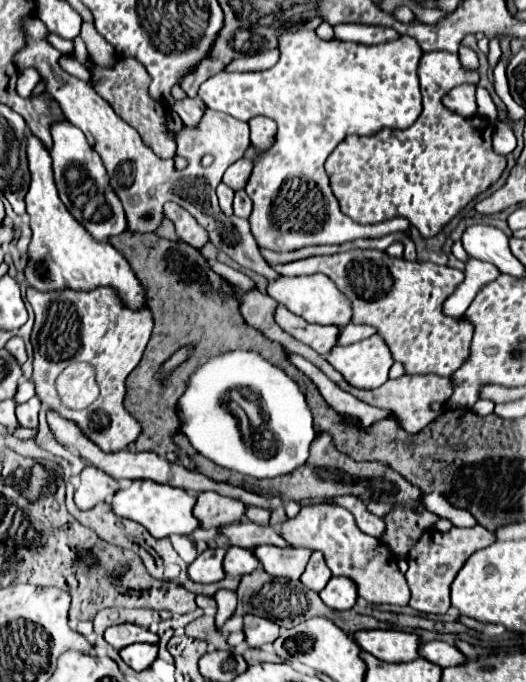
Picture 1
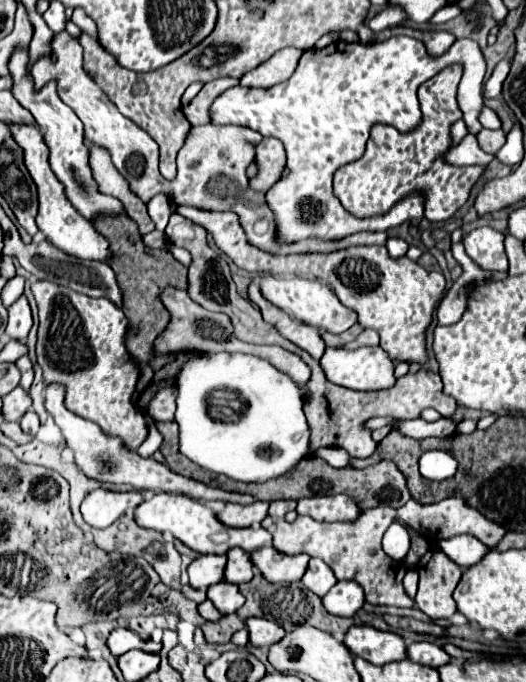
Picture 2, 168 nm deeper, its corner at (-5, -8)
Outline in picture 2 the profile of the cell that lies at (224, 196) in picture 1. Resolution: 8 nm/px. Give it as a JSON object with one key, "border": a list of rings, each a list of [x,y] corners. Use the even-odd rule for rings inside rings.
{"border":[[[179,205],[177,211],[199,223],[211,233],[213,241],[219,249],[223,249],[237,267],[253,273],[269,273],[269,275],[299,275],[299,277],[315,277],[323,279],[339,297],[339,301],[357,311],[359,325],[375,329],[381,335],[381,347],[389,353],[391,359],[425,363],[425,329],[431,323],[433,307],[441,299],[445,291],[443,273],[429,273],[419,263],[399,257],[389,257],[385,245],[365,245],[365,247],[347,247],[333,253],[305,253],[305,255],[273,255],[261,251],[245,241],[245,231],[239,225],[239,217],[231,211],[205,211],[197,207]]]}

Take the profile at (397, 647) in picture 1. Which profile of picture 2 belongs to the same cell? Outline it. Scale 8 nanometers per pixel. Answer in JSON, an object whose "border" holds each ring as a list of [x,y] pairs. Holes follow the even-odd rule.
{"border":[[[353,625],[347,631],[343,643],[353,655],[363,657],[373,665],[385,665],[407,657],[405,641],[399,635],[391,631],[379,631],[371,625]]]}

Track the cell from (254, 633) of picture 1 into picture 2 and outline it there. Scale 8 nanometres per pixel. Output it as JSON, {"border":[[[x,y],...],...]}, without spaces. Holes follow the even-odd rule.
{"border":[[[249,617],[247,621],[247,629],[249,629],[249,641],[255,647],[269,647],[277,641],[281,641],[281,637],[285,635],[285,629],[269,619],[261,619],[261,617]]]}

